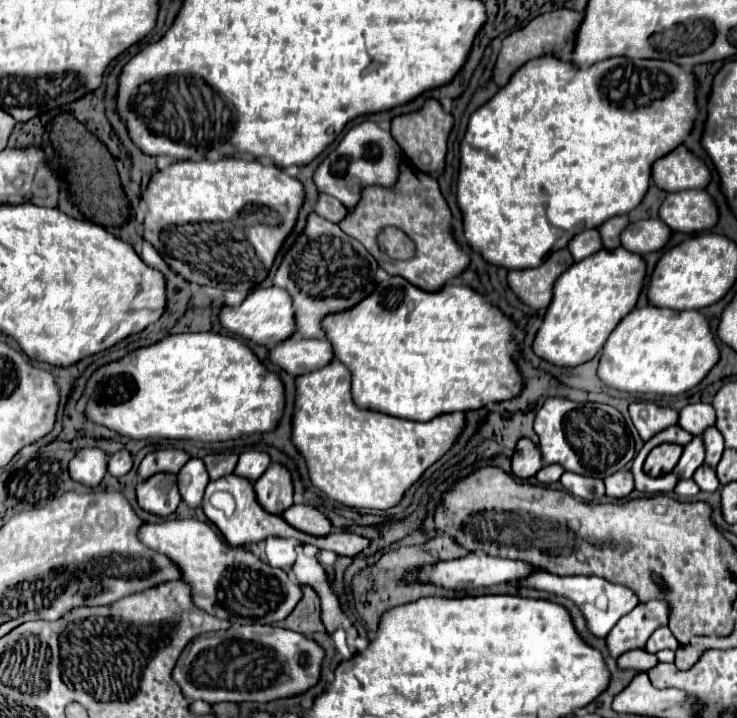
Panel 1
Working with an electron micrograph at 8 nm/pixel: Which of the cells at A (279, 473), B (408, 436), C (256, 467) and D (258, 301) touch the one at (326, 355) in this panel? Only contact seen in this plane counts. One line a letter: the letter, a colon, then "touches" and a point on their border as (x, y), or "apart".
A: apart
B: touches (316, 369)
C: apart
D: touches (285, 339)

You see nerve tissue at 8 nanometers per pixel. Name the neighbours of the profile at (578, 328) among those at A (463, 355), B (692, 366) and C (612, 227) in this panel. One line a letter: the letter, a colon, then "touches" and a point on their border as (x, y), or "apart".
A: apart
B: touches (613, 330)
C: touches (613, 248)

